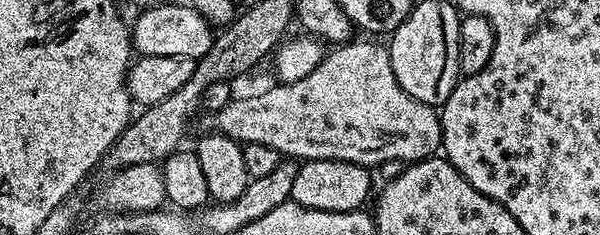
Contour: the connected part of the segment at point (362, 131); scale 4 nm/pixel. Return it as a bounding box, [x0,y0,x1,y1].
[200,38,441,166]

